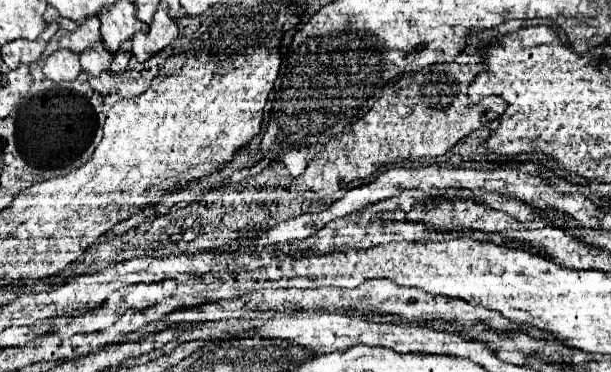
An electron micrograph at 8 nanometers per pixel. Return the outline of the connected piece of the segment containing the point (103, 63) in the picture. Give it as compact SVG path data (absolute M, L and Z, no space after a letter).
M102 41L80 53L82 71L86 71L90 75L100 75L102 71L106 71L110 67L110 63L112 63L112 53L106 49L106 45Z

